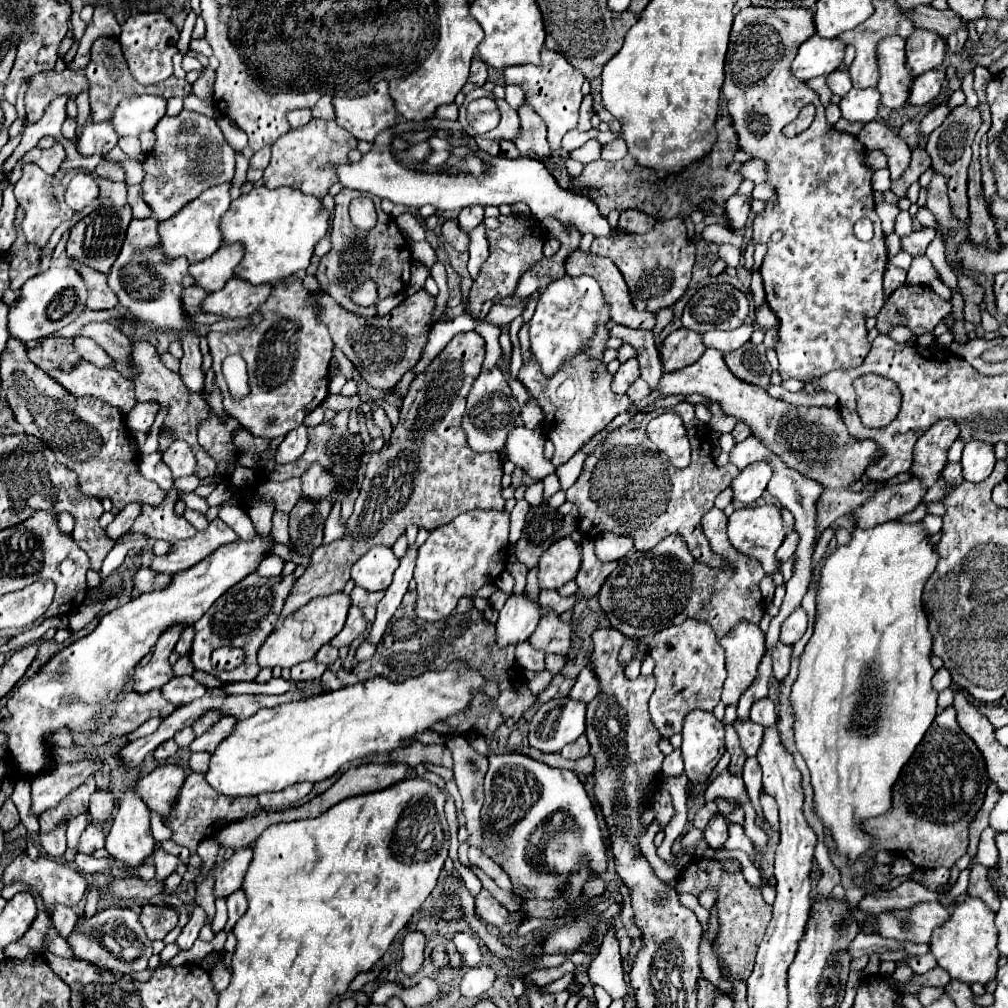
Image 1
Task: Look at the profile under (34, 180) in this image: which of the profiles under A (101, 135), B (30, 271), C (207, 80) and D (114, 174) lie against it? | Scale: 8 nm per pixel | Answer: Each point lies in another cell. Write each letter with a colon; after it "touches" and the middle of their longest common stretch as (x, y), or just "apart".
A: apart
B: touches (25, 236)
C: apart
D: apart

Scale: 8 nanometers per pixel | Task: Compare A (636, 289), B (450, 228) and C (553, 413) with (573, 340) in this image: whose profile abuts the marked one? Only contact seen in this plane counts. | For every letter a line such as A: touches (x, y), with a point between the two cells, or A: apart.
A: apart
B: apart
C: touches (571, 356)

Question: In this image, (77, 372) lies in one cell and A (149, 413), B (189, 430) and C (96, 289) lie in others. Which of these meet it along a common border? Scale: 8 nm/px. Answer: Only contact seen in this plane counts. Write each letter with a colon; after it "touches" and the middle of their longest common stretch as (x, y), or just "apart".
A: touches (131, 408)
B: touches (134, 390)
C: apart

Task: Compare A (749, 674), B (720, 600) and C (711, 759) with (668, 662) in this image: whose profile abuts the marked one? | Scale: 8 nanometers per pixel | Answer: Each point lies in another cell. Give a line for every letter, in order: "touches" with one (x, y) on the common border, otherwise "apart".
A: touches (725, 668)
B: touches (687, 620)
C: touches (691, 712)

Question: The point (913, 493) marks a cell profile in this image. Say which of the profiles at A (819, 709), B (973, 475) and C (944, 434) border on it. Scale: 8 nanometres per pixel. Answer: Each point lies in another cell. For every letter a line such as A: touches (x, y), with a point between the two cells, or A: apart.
A: touches (877, 524)
B: apart
C: touches (921, 481)

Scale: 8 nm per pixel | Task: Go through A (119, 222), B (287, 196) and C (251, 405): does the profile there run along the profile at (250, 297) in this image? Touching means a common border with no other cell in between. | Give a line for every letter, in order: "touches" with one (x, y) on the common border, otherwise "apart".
A: apart
B: touches (251, 282)
C: touches (267, 296)

